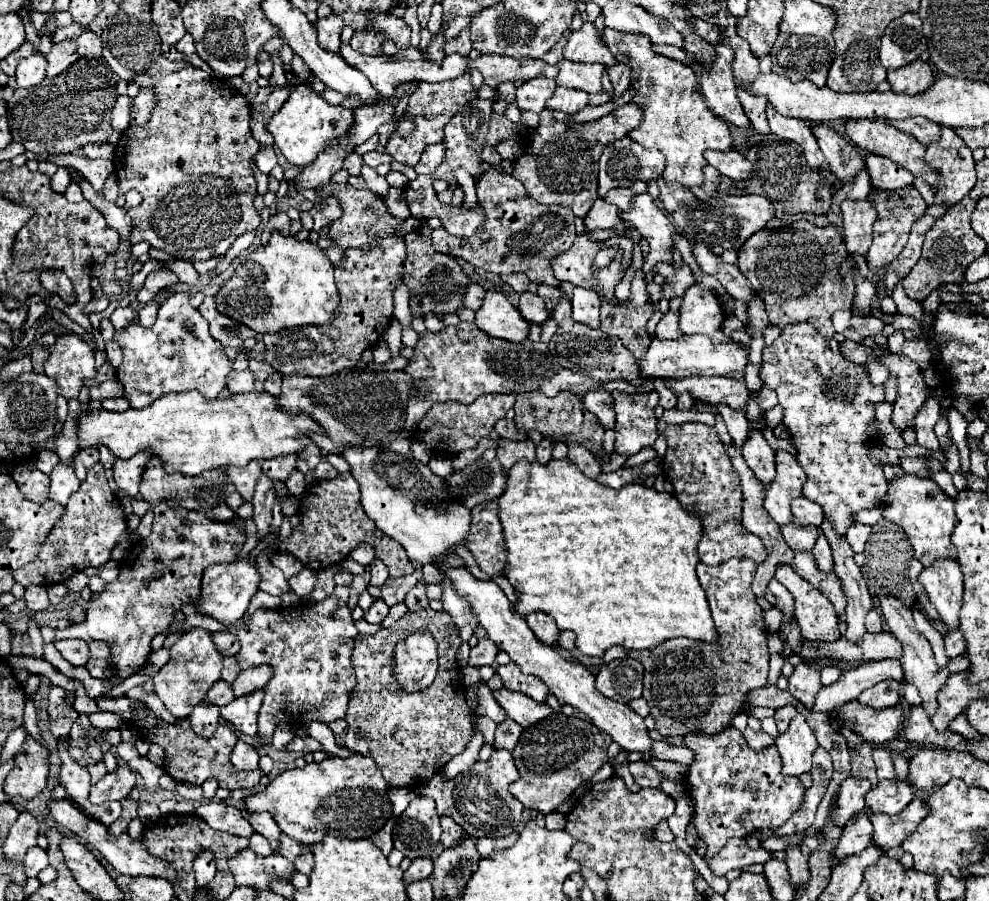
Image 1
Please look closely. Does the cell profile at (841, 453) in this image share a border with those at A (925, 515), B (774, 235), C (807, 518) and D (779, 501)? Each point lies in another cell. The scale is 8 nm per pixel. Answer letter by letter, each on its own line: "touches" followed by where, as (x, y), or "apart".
A: touches (886, 493)
B: touches (812, 325)
C: touches (816, 503)
D: touches (804, 473)

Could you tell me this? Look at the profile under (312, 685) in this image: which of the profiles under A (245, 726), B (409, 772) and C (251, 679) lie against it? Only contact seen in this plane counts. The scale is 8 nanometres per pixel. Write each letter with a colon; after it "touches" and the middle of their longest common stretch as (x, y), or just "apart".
A: touches (258, 713)
B: touches (353, 674)
C: touches (259, 665)

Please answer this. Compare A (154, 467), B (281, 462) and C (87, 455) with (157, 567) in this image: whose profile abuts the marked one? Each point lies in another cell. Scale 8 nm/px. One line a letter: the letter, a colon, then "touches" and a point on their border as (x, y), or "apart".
A: touches (178, 505)
B: apart
C: apart

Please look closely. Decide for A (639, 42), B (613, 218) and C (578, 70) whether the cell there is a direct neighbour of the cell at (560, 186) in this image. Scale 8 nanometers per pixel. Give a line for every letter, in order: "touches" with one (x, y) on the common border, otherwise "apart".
A: touches (642, 116)
B: touches (591, 207)
C: apart

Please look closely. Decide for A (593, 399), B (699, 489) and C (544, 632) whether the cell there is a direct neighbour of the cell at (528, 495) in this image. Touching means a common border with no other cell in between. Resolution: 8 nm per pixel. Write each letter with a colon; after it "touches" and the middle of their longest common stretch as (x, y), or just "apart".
A: apart
B: touches (700, 521)
C: touches (548, 615)

